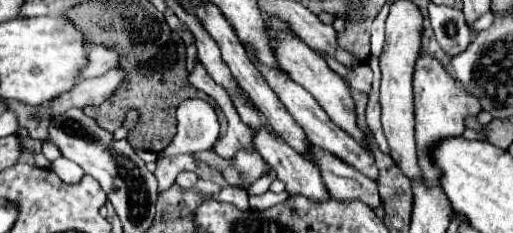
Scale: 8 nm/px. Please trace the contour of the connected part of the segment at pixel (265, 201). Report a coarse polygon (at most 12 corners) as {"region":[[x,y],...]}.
{"region":[[267,191],[249,196],[253,210],[263,211],[285,201],[280,194]]}

